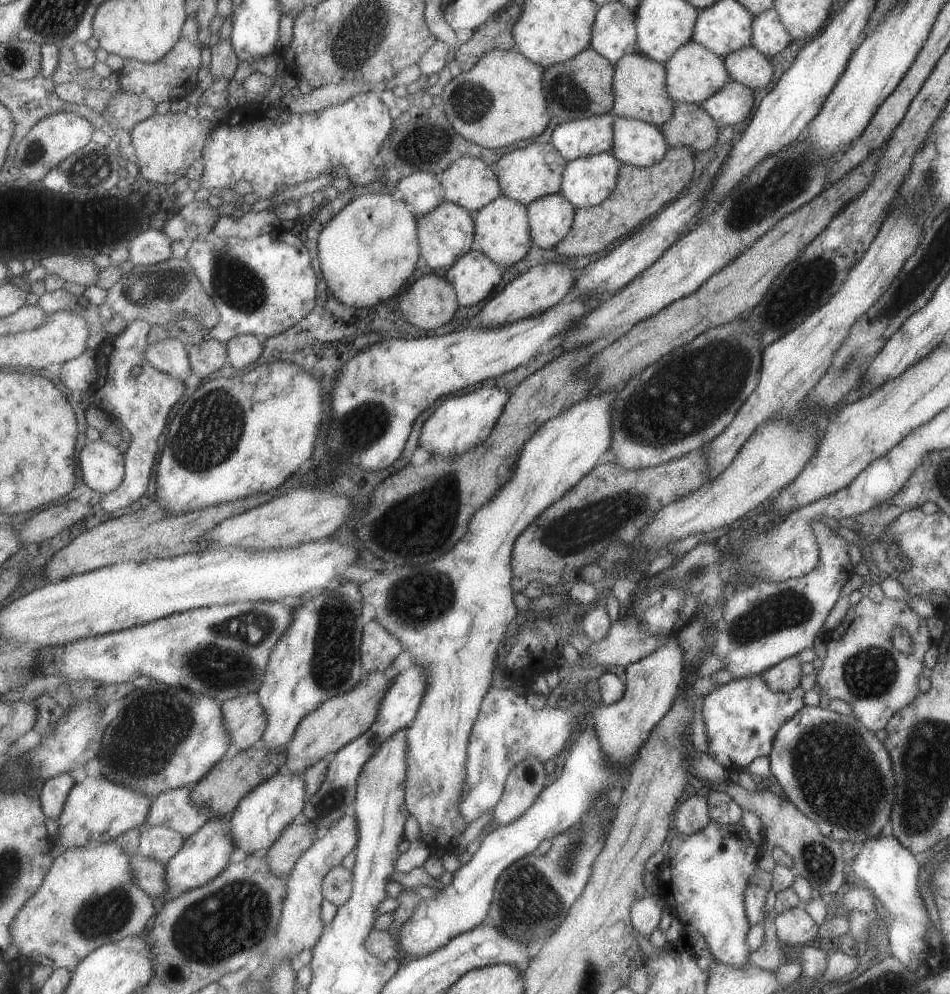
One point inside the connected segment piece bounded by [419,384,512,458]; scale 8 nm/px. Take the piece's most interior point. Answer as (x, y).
(461, 422)

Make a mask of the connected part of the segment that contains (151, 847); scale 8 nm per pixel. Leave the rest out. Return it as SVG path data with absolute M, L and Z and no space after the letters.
M145 825L140 834L138 852L167 865L183 848L187 836L164 825Z

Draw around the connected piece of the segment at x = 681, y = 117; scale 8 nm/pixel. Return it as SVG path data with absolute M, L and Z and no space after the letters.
M675 103L671 118L660 131L668 147L685 146L696 153L709 150L717 142L718 127L701 105Z

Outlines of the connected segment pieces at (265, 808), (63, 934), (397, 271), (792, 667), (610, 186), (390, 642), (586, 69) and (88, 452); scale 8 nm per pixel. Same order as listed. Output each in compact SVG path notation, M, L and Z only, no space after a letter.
M295 773L275 775L257 786L231 815L229 824L233 830L233 840L237 848L243 851L259 851L271 849L277 840L281 839L283 832L294 823L303 819L307 795L305 780Z
M111 839L103 844L69 848L56 855L44 884L21 910L16 924L13 924L13 944L21 956L29 958L31 962L36 963L37 960L37 964L39 958L45 956L53 962L55 969L64 967L74 974L85 958L104 945L120 942L127 936L144 935L149 920L157 912L157 903L137 883L131 868L135 853L123 852L120 843L120 839Z
M373 192L350 202L327 223L318 240L322 272L333 294L353 308L397 298L422 257L418 224L413 207L397 194Z
M797 655L781 660L759 675L759 678L765 680L769 690L773 690L773 692L793 690L800 684L801 677L801 663L799 663Z
M611 152L569 161L561 193L576 209L596 206L612 195L621 164Z
M375 618L364 626L362 663L367 673L389 670L403 650L401 641Z
M589 48L572 60L547 68L544 75L545 98L549 112L559 120L558 124L611 113L615 99L612 88L614 71L611 62Z
M105 439L89 441L78 456L83 480L92 491L113 492L126 477L126 455Z

